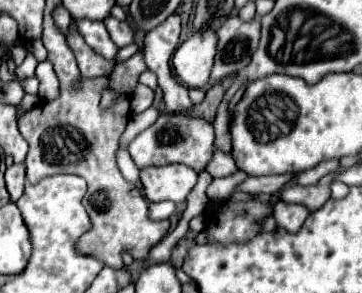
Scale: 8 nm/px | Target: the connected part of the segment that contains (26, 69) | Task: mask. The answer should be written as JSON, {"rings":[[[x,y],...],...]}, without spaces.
{"rings":[[[28,53],[28,59],[26,59],[22,65],[18,65],[18,69],[16,69],[16,75],[18,75],[20,79],[32,77],[32,75],[34,75],[34,69],[36,69],[36,65],[38,65],[38,59],[36,59],[32,53]]]}

